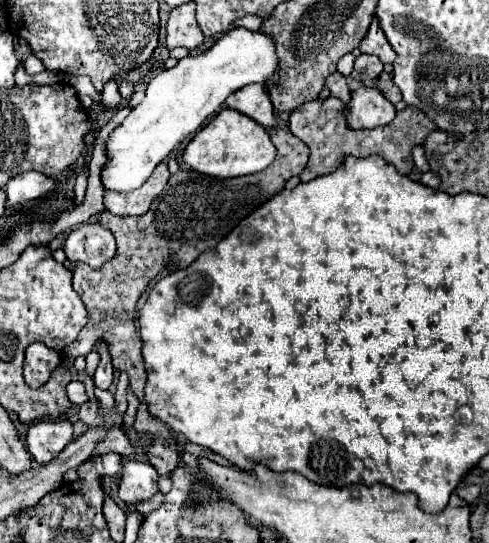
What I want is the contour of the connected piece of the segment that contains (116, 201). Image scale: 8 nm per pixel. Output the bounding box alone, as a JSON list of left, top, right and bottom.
[104,164,170,216]

